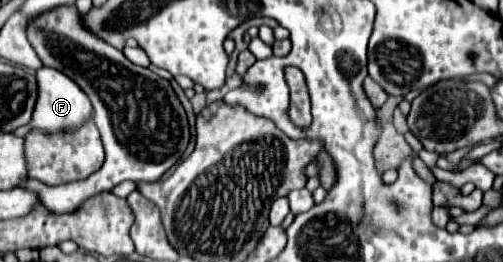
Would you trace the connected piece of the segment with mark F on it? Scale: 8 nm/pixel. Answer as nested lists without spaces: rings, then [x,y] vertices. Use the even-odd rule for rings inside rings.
[[[40,67],[36,71],[36,81],[38,81],[38,101],[36,101],[34,117],[26,127],[16,129],[18,137],[24,137],[32,127],[38,127],[44,131],[70,131],[80,127],[86,119],[92,117],[92,105],[86,93],[68,75],[50,67]]]

